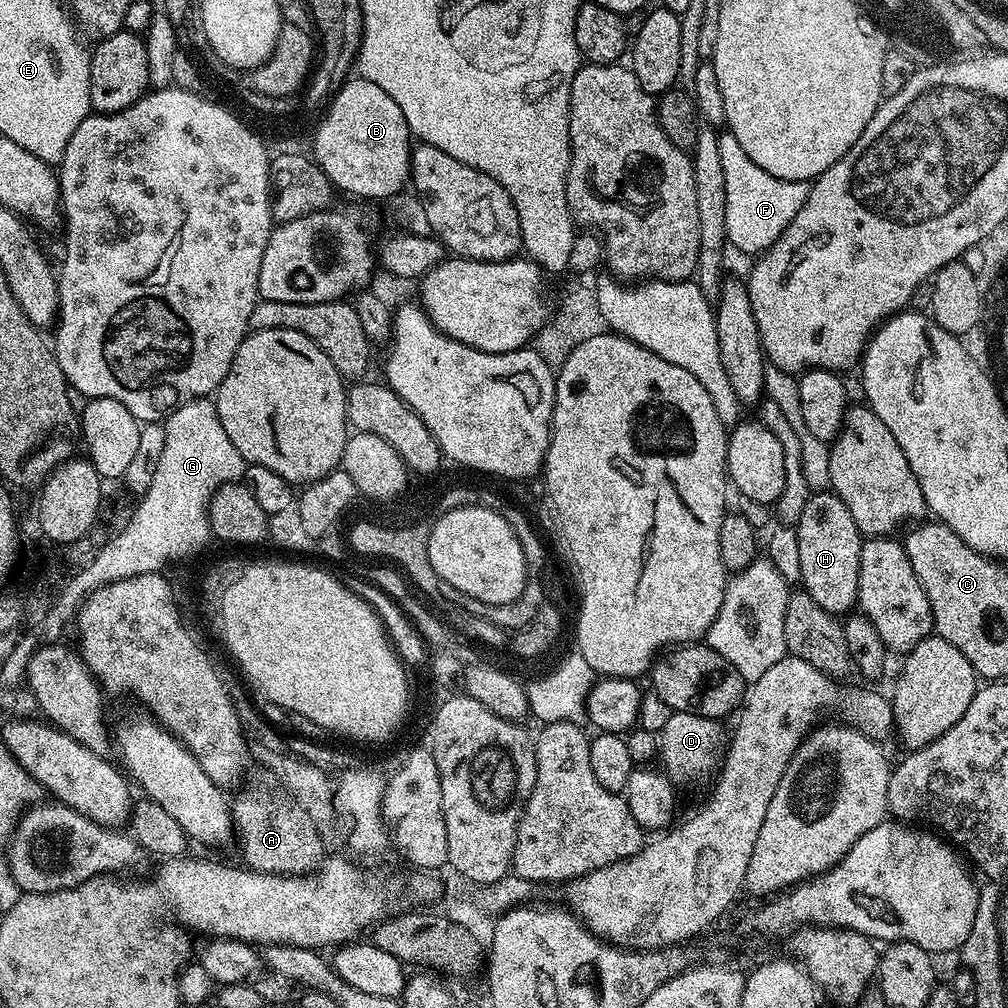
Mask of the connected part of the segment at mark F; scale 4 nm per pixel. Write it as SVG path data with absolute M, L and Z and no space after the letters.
M731 134L721 135L719 141L719 157L726 180L727 243L740 252L763 254L784 233L786 226L794 222L798 210L802 210L808 200L809 185L802 180L783 180L774 178L774 174L766 174Z

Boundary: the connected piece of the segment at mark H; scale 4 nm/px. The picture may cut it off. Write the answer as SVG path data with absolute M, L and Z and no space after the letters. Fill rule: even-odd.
M816 490L811 493L806 506L802 509L801 518L794 527L798 538L799 561L801 562L799 583L802 585L803 591L808 592L810 598L814 598L814 602L818 602L818 606L822 606L822 610L826 612L851 613L857 603L862 533L858 530L854 518L850 518L850 510L846 510L846 506L835 492Z

